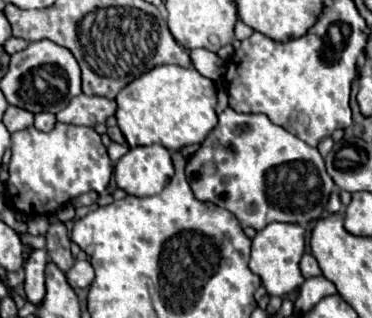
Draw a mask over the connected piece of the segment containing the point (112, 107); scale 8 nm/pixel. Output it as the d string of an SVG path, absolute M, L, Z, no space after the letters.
M79 94L61 112L57 112L55 118L57 118L57 122L65 122L65 124L95 126L95 124L105 122L115 112L117 112L115 100L109 100L105 96Z

